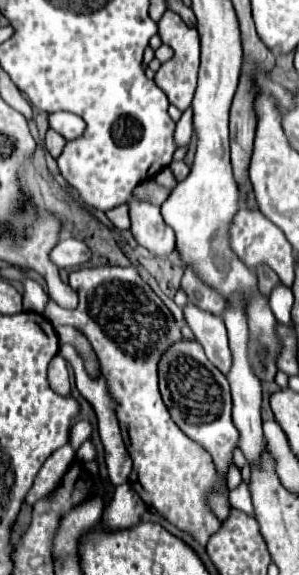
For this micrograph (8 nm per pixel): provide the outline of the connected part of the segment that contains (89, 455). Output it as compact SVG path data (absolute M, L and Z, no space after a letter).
M92 441L82 443L80 451L78 451L78 457L80 457L80 461L94 461L96 459L96 445Z

